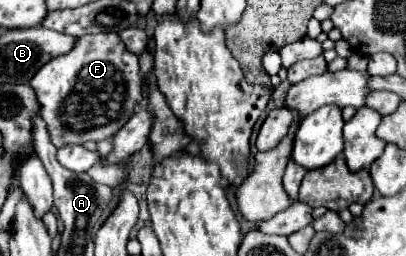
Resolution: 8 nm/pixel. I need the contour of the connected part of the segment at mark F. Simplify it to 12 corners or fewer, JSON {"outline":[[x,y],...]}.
{"outline":[[85,35],[31,79],[55,147],[111,139],[139,57]]}

